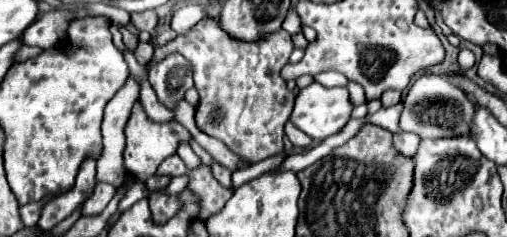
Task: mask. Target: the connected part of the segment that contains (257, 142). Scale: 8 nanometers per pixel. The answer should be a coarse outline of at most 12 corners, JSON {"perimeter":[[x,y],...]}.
{"perimeter":[[201,19],[155,47],[181,53],[197,127],[243,161],[283,151],[295,105],[283,29],[245,43]]}

